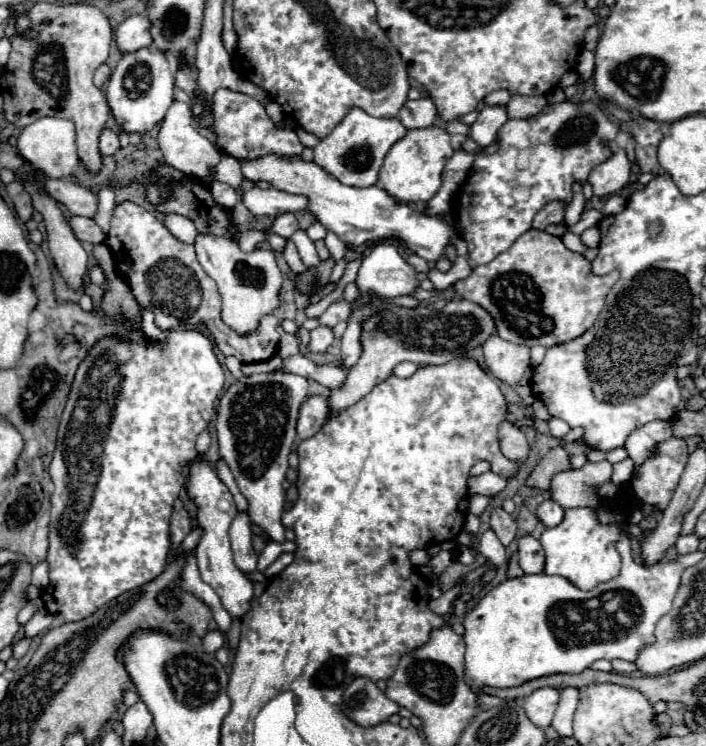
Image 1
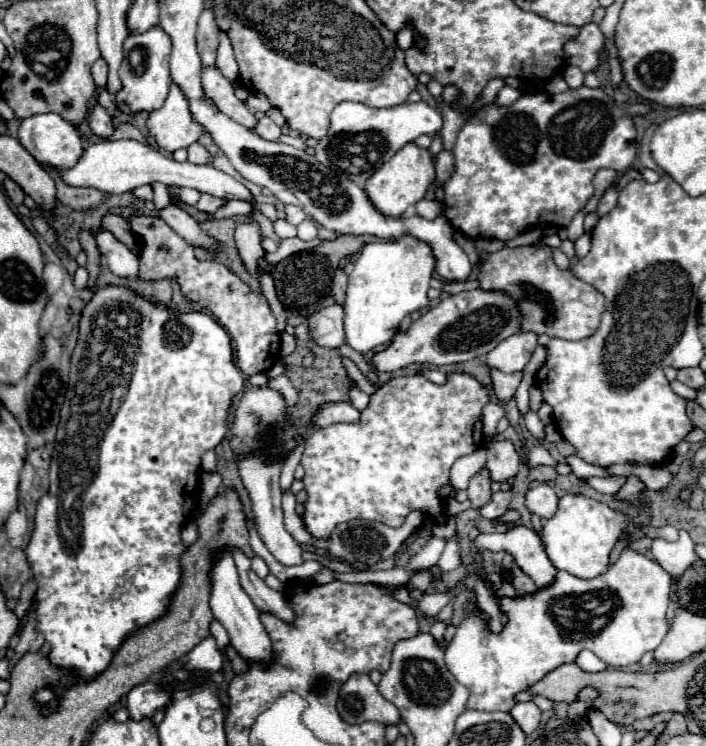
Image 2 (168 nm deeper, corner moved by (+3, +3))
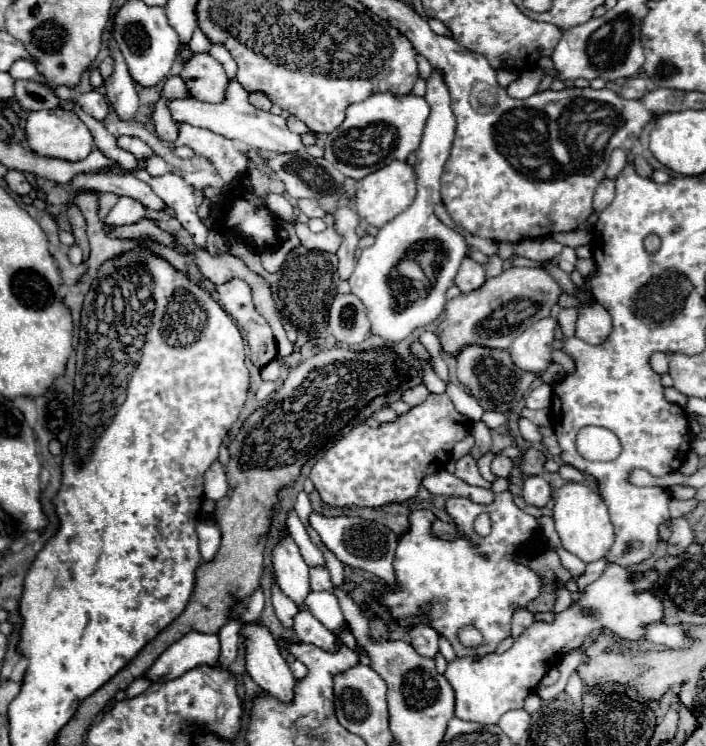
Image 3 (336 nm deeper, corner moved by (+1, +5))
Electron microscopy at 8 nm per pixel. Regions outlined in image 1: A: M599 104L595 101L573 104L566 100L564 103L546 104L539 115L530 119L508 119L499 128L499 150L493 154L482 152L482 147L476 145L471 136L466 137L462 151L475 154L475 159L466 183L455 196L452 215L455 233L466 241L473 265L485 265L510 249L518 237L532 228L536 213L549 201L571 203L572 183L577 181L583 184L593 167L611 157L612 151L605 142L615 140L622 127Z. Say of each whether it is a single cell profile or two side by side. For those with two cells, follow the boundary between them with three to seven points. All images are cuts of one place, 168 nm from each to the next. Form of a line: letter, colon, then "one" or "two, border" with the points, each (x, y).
A: one

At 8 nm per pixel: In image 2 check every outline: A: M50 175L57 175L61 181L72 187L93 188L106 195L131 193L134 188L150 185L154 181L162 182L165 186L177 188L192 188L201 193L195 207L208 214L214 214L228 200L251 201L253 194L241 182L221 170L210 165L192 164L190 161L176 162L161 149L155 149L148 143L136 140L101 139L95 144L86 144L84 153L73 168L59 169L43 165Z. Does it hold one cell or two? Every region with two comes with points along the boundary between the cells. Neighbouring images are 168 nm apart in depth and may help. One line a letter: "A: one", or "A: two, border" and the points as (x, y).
A: two, border (201, 193), (210, 193), (226, 201)

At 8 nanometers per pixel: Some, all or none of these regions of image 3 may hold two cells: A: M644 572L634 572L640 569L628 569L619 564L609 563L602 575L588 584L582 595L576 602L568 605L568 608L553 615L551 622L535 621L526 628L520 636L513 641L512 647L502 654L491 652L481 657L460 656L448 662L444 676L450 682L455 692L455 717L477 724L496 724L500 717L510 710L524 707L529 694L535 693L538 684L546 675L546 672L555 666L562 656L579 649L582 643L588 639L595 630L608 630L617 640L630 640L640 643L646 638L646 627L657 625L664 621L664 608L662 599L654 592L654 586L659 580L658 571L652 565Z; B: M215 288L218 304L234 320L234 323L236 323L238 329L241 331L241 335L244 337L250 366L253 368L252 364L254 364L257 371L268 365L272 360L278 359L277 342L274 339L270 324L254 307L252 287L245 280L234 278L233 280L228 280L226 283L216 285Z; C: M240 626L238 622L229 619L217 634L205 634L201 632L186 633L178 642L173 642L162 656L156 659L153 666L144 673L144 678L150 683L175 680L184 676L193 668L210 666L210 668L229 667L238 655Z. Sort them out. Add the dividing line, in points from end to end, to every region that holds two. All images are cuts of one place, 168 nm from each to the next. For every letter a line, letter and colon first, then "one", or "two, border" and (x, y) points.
A: one
B: one
C: two, border (217, 634), (220, 650), (221, 666)

